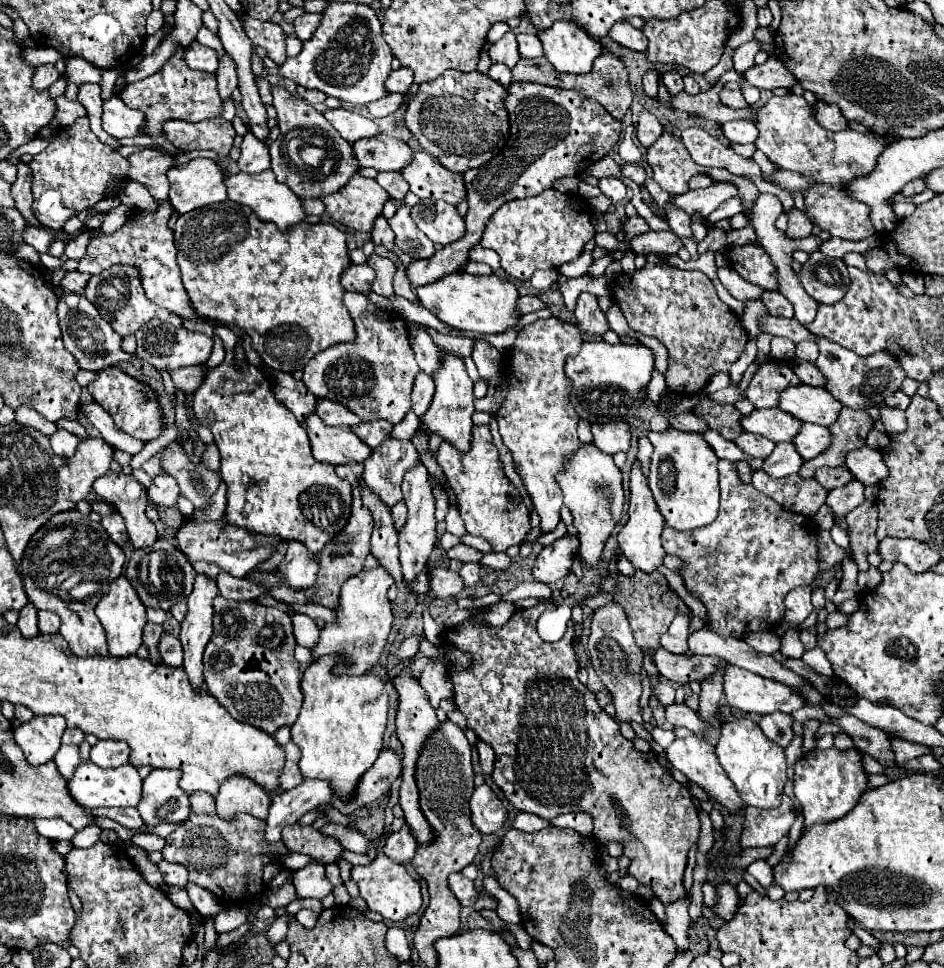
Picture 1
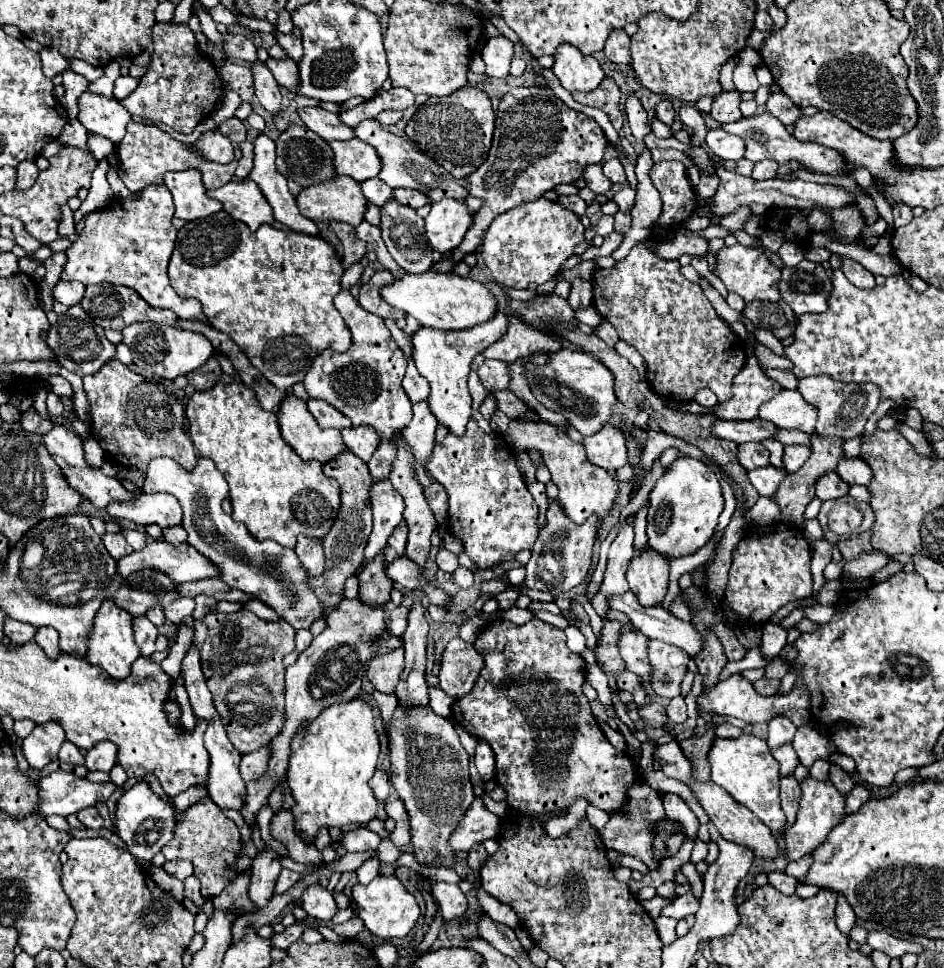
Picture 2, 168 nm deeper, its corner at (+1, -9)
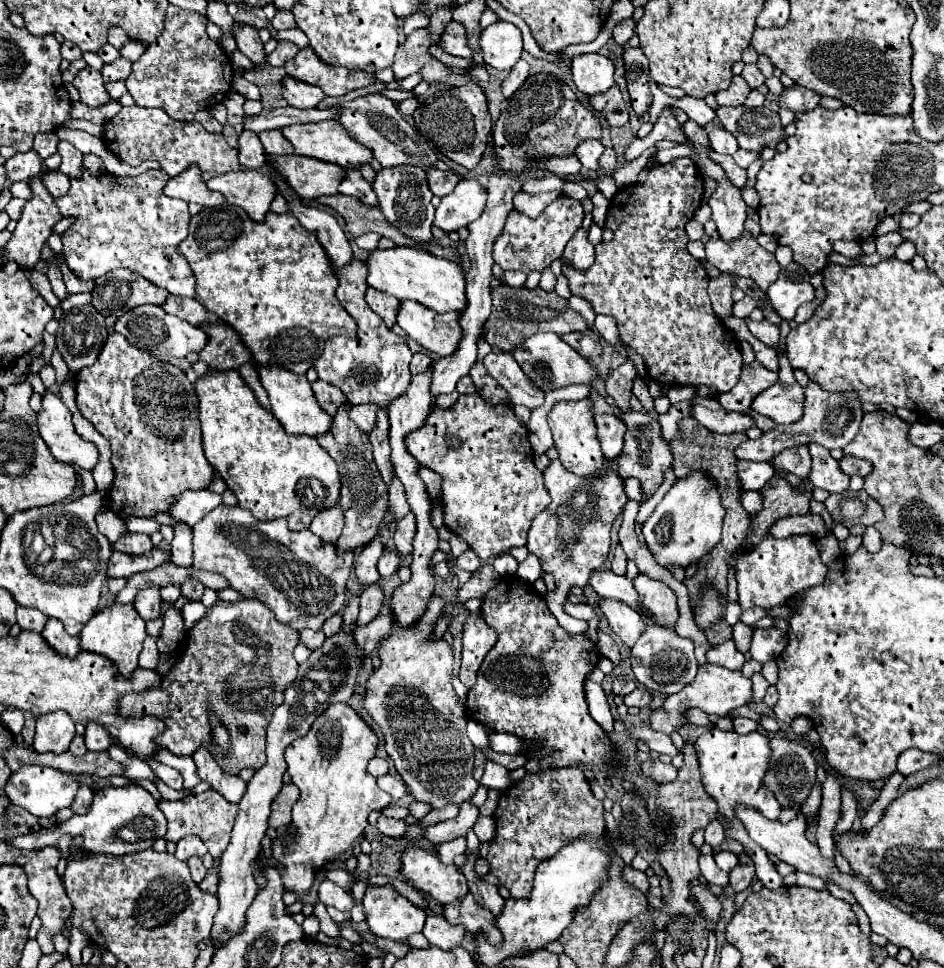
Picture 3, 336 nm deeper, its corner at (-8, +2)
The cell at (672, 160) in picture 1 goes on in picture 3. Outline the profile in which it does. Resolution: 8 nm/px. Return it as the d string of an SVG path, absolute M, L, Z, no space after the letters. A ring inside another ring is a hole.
M688 157L656 167L648 173L644 183L620 189L610 201L604 227L610 231L614 229L614 239L596 247L594 265L586 271L578 271L562 259L562 275L568 279L572 295L586 299L596 315L602 313L616 319L622 341L644 357L646 371L654 381L662 385L706 385L720 395L738 383L742 373L742 355L734 335L720 319L714 317L714 309L706 293L708 273L704 265L686 249L688 235L684 227L702 205L702 193L702 175Z

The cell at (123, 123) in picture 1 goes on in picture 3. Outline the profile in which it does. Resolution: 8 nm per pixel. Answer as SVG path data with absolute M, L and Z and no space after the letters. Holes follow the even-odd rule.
M84 67L82 71L78 71L78 75L74 77L74 87L80 91L80 101L90 105L90 107L98 107L110 101L106 89L104 89L104 81L100 71L92 69L92 67Z

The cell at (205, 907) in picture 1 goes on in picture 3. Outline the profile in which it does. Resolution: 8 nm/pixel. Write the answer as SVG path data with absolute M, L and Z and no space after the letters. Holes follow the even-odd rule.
M192 857L192 859L186 861L186 865L188 865L190 873L192 873L192 879L194 879L196 883L200 883L200 881L204 879L204 875L206 875L206 867L202 865L202 859L200 859L200 857Z

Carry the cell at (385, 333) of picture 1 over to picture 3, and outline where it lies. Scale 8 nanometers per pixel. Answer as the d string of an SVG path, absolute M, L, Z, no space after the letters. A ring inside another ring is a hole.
M360 259L350 261L338 271L338 289L336 297L344 305L344 309L352 315L358 325L356 337L332 337L324 346L324 351L314 363L318 377L326 383L336 385L352 405L360 403L376 403L388 407L398 395L402 395L410 385L410 359L412 351L406 345L406 339L386 329L384 321L366 305L364 293L368 289L364 277L366 267L360 265Z

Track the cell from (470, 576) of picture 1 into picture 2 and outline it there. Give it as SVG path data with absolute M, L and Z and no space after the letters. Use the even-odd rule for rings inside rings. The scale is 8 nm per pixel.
M459 566L455 572L453 572L453 578L455 578L455 582L459 584L459 588L471 588L473 586L473 574L467 570L467 568L463 568L463 566Z

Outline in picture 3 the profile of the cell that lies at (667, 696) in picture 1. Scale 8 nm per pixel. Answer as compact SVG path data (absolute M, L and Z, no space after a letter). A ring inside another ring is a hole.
M690 709L690 711L688 711L688 719L690 719L690 723L694 723L694 725L698 725L698 727L712 727L712 721L710 721L708 715L706 715L704 711L700 711L700 709Z

